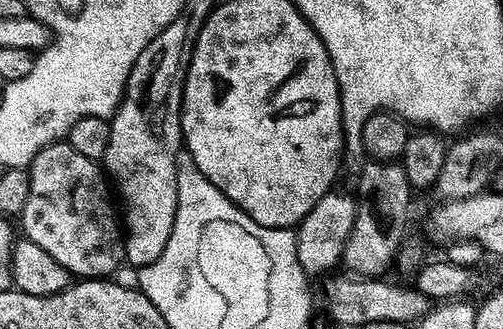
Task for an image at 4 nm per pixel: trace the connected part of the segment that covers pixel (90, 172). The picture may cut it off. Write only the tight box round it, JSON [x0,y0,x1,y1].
[21,143,125,279]

